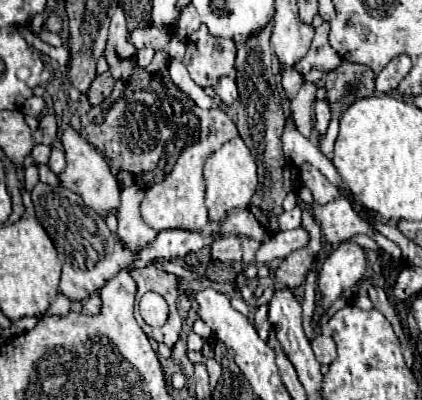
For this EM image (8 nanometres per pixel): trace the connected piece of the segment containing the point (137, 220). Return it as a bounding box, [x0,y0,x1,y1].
[117,186,157,252]

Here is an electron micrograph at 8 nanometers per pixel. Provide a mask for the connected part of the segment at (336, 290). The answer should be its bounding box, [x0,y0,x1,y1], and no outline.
[317,242,365,308]

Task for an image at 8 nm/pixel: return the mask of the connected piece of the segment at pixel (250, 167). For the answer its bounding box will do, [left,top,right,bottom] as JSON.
[203,138,257,222]

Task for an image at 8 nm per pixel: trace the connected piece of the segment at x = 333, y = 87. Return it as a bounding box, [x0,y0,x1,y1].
[327,60,375,106]

